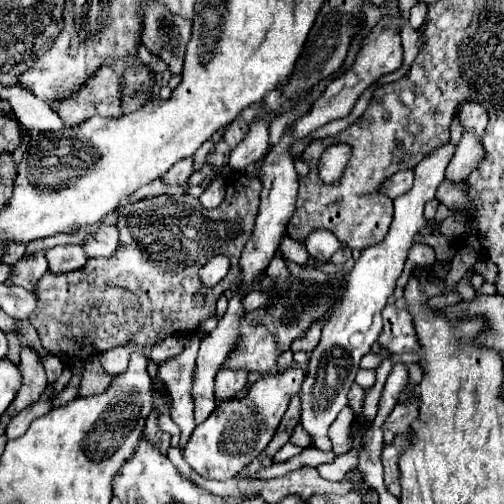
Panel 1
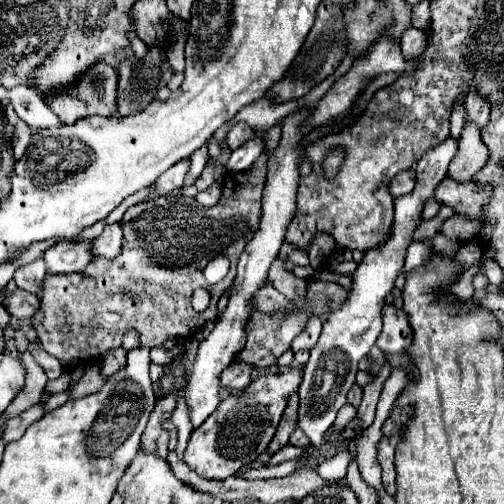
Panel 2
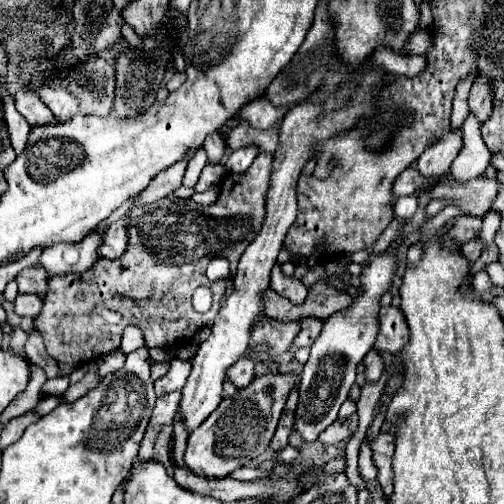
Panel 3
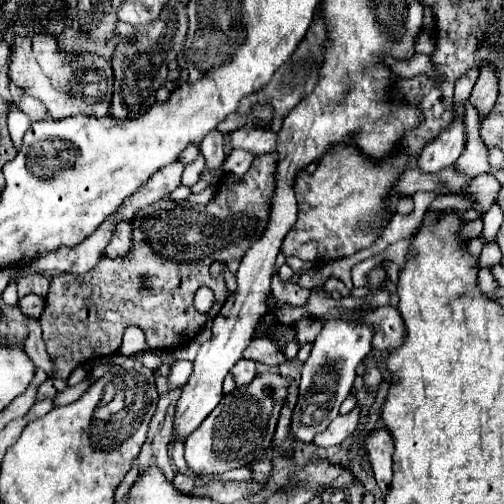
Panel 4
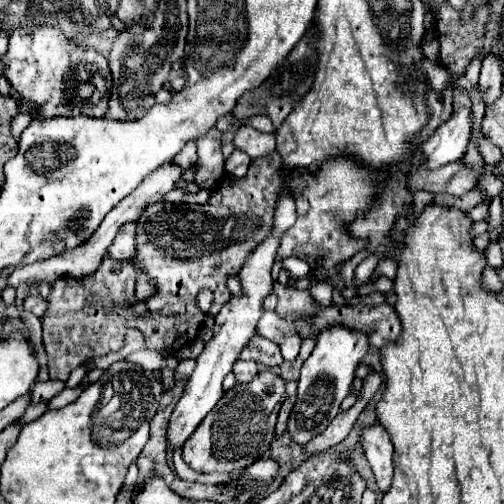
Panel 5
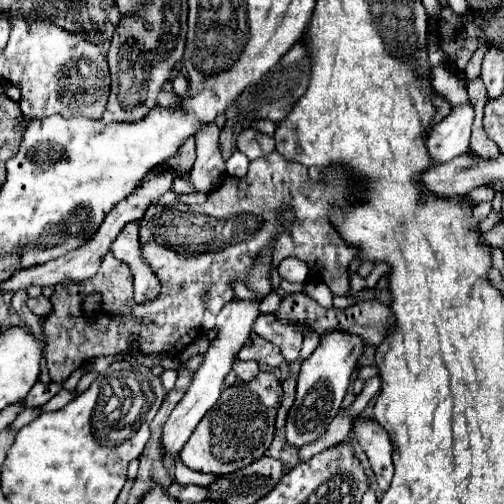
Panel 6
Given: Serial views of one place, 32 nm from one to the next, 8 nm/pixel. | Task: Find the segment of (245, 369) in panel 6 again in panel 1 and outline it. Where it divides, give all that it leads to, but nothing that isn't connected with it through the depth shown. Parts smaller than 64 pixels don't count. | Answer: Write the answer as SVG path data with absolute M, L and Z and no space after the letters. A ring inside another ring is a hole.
M220 370L216 376L216 400L218 404L224 402L226 398L236 396L244 386L248 384L248 372L246 370Z

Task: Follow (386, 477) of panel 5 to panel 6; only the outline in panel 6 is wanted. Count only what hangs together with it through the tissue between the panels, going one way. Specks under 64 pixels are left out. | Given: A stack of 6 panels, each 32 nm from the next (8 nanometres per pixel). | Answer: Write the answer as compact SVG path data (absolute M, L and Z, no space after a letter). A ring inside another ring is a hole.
M358 414L352 420L352 432L356 436L356 442L368 454L368 460L372 464L380 490L386 492L394 474L392 448L390 448L388 434L384 432L380 424L376 424L372 418L364 418L362 414Z

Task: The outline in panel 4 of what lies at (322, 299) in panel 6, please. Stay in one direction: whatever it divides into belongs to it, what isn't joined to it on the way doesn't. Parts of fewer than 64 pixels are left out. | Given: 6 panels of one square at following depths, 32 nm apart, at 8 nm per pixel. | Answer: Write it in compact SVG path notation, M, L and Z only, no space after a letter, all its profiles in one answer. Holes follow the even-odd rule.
M331 276L321 287L325 294L330 294L333 291L339 291L343 297L351 295L351 292L345 284L337 277Z

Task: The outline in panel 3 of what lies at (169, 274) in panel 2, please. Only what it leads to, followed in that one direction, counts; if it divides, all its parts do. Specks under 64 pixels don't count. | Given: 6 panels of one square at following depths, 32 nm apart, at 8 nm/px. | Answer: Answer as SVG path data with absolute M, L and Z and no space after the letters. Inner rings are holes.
M258 154L256 162L248 168L248 172L236 176L226 174L220 182L220 196L210 206L198 206L190 198L180 200L174 196L166 196L156 204L148 204L146 208L132 208L126 216L128 224L128 252L116 260L100 258L84 276L52 276L48 280L48 292L44 296L44 306L40 316L36 316L34 324L40 330L48 354L58 362L58 368L64 370L60 376L68 376L68 370L74 370L78 364L86 360L96 360L106 356L112 350L120 348L122 332L126 326L134 324L144 332L144 340L148 348L168 348L176 344L186 344L194 338L194 334L212 320L212 314L220 310L220 300L226 292L226 280L210 282L206 274L198 268L198 264L208 264L212 258L226 258L230 262L230 272L236 272L238 260L244 254L246 246L260 232L266 218L266 192L270 188L270 154ZM198 286L210 286L214 292L214 308L208 314L198 314L192 308L192 292Z

